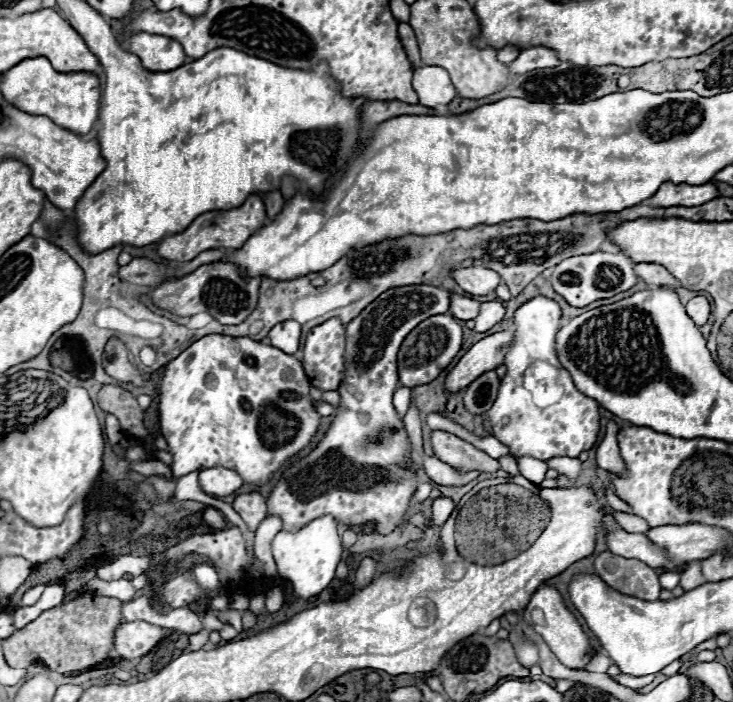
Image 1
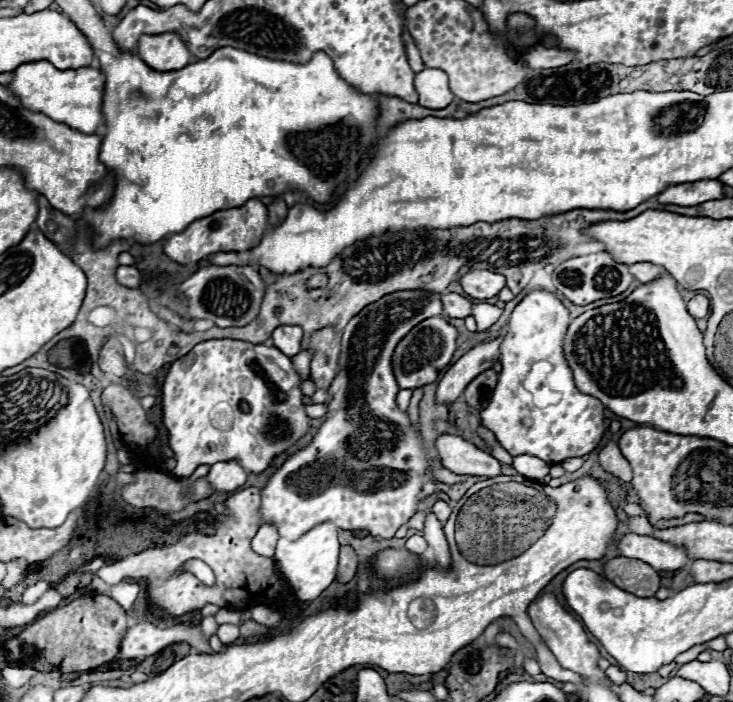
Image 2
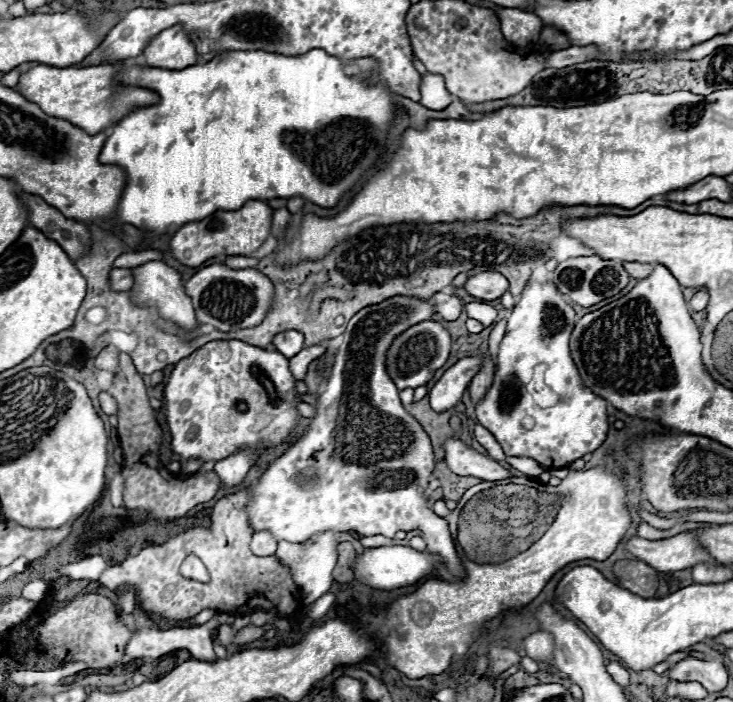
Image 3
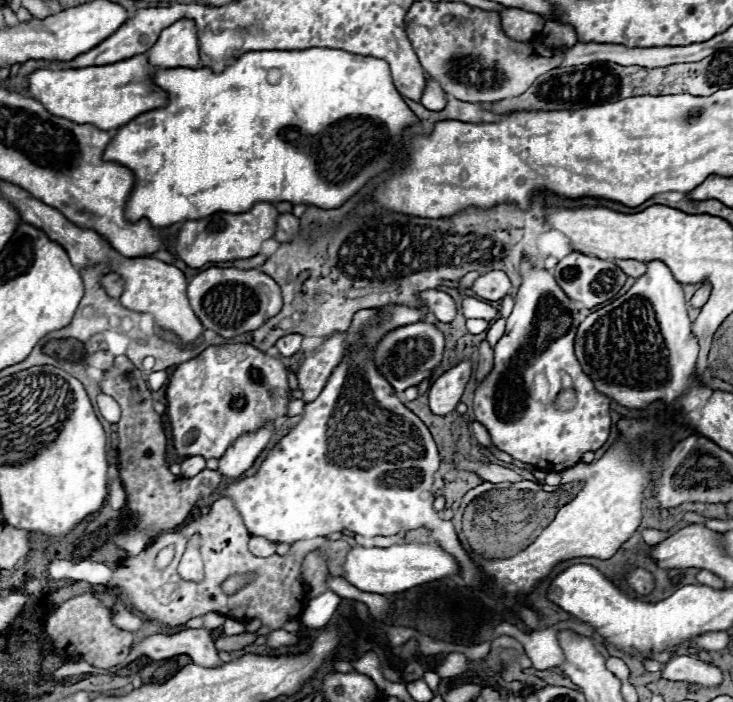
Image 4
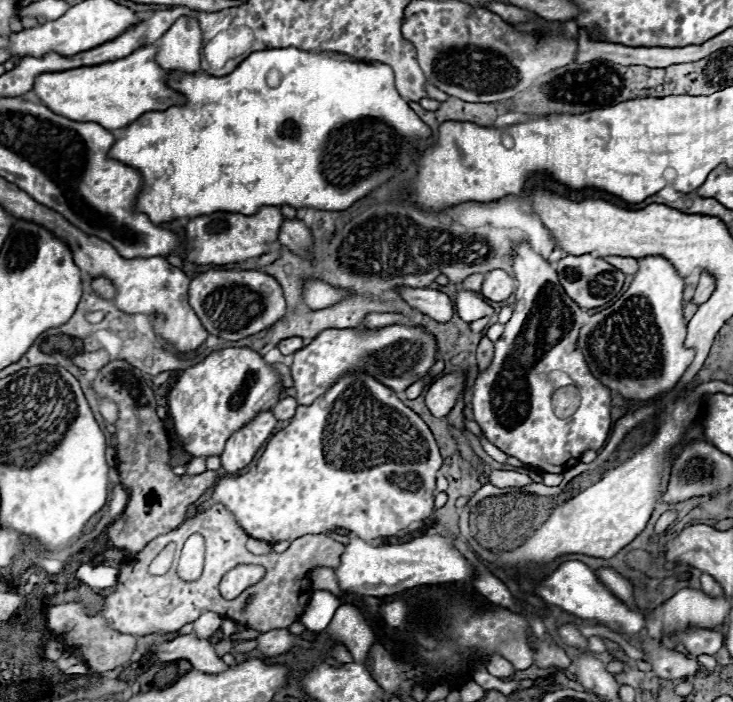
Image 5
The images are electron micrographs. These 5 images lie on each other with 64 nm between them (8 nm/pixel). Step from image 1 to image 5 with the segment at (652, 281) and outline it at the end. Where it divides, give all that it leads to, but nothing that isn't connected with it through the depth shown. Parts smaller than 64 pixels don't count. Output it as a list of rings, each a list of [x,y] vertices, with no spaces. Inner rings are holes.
[[[606,256],[606,262],[622,270],[624,274],[636,274],[638,272],[638,260],[636,258],[620,258],[620,256]]]

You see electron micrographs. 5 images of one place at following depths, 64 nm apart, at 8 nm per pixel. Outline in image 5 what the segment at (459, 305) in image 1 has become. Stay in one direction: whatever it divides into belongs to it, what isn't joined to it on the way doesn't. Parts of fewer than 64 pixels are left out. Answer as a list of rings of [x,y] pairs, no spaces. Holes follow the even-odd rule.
[[[400,288],[400,296],[420,312],[432,316],[436,322],[448,322],[452,318],[452,300],[438,290],[414,290],[414,288]]]

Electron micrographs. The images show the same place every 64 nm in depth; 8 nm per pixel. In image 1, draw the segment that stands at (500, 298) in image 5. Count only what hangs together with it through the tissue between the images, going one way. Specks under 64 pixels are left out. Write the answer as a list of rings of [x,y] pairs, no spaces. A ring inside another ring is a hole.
[[[462,264],[452,266],[452,278],[462,290],[474,296],[486,296],[488,292],[496,290],[496,286],[502,282],[500,276],[490,268],[482,268],[482,266],[464,268]]]

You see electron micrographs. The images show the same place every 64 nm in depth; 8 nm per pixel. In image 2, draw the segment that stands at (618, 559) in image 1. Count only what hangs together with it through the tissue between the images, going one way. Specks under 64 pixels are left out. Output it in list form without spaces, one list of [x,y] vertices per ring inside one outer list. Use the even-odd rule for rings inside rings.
[[[616,556],[604,562],[604,576],[620,590],[636,594],[640,598],[652,598],[660,588],[658,572],[634,558]]]

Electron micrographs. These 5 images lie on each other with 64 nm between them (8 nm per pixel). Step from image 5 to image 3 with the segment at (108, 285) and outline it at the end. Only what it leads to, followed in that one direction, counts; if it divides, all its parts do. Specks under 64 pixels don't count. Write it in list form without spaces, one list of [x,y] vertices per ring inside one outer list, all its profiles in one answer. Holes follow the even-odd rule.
[[[114,268],[110,272],[110,284],[114,290],[130,290],[134,284],[134,276],[130,268]]]

